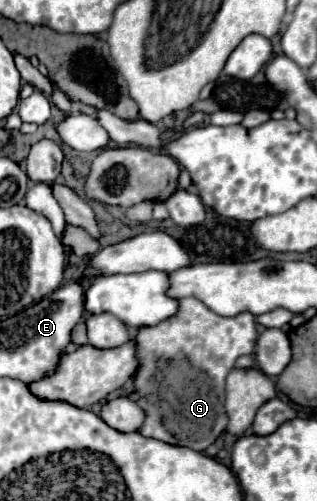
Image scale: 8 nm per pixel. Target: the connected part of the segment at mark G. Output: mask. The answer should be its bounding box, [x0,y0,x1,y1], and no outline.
[134,297,256,451]

